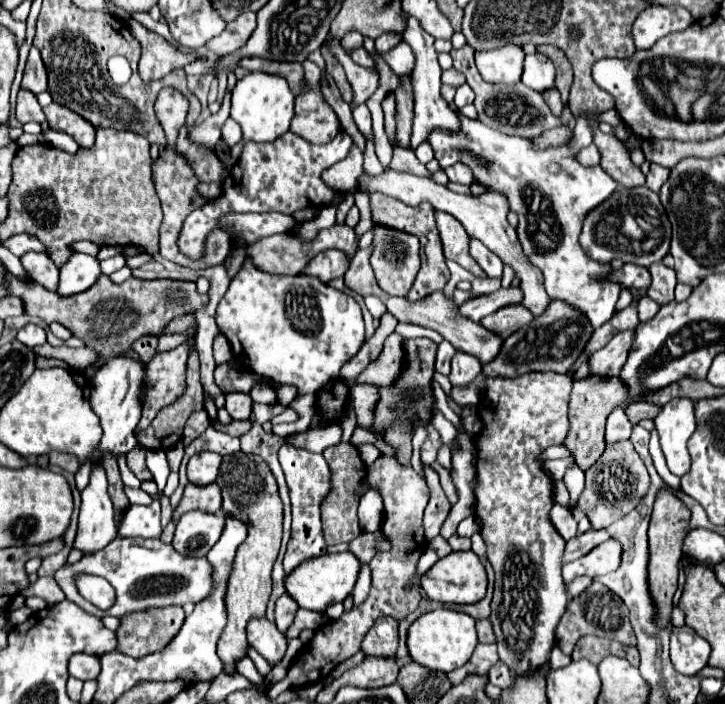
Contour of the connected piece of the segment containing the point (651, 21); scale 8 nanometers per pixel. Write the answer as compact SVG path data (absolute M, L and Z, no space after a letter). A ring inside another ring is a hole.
M652 5L644 9L632 25L636 49L650 49L660 37L666 37L676 31L684 31L688 25L692 25L692 21L694 19L690 11L680 5L674 7Z

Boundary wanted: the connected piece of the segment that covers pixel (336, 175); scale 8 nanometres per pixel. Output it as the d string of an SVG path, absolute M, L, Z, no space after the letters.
M354 145L352 147L352 155L348 155L348 159L332 165L326 173L322 173L322 181L342 193L352 193L358 175L362 173L362 153L360 149Z

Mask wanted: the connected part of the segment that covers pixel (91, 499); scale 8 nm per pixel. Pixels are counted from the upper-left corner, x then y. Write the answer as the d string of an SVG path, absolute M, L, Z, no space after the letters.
M94 461L90 483L82 491L78 535L74 541L74 547L84 553L100 551L116 537L114 505L106 489L108 489L108 479L104 465L100 461Z

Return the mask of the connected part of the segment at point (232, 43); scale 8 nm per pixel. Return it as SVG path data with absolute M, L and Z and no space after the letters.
M246 11L244 15L238 15L234 21L226 23L226 29L218 37L212 37L206 43L206 47L216 55L232 53L232 51L240 49L240 45L244 45L248 41L254 27L256 27L256 13Z

